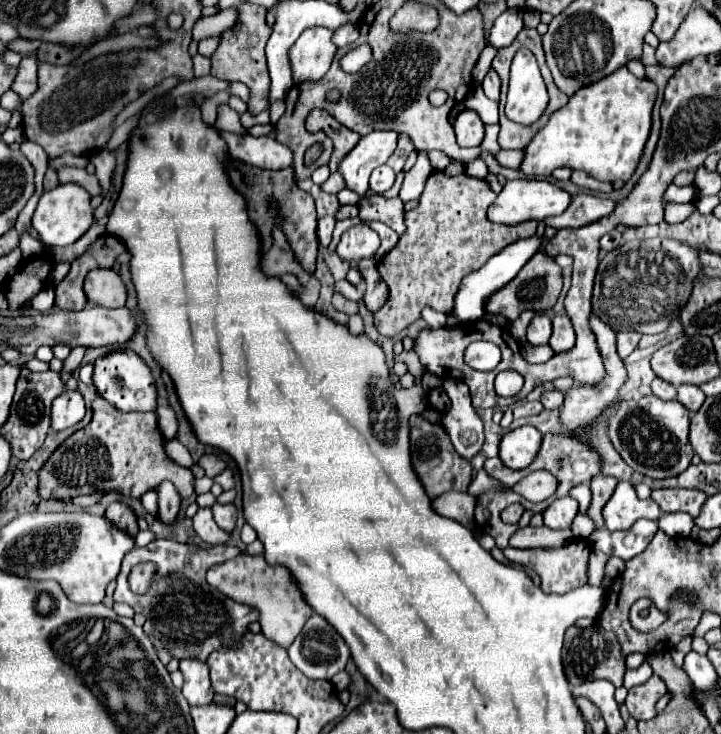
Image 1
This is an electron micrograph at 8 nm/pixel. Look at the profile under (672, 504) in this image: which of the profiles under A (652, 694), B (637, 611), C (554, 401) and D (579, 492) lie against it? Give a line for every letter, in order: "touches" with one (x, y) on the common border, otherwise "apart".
A: apart
B: apart
C: apart
D: apart

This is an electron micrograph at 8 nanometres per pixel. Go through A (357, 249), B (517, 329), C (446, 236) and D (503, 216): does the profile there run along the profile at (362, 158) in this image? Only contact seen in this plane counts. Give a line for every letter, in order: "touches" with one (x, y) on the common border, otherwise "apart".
A: apart
B: apart
C: apart
D: apart

